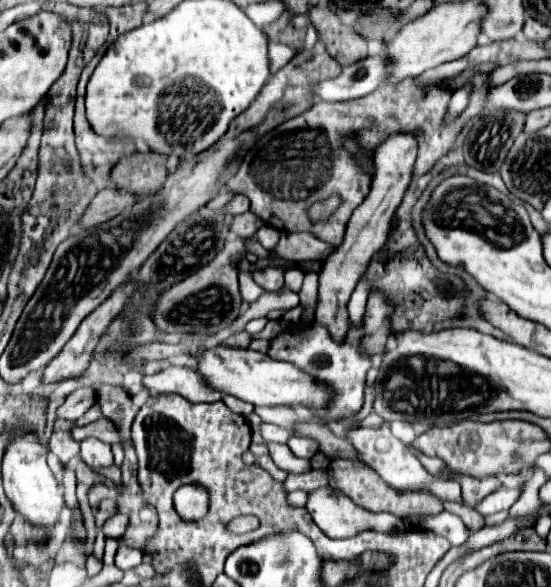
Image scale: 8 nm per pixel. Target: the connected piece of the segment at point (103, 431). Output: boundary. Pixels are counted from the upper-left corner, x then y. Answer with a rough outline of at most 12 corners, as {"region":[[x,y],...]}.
{"region":[[106,418],[88,426],[74,428],[76,440],[86,436],[106,444],[122,444],[114,424]]}

